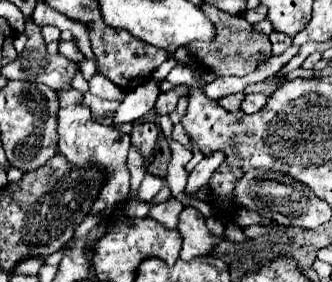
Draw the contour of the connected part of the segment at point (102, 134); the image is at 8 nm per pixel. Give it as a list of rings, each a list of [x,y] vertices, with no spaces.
[[[68,87],[68,91],[56,91],[58,99],[60,99],[60,115],[58,115],[58,149],[62,155],[68,157],[70,163],[74,165],[100,165],[102,169],[108,171],[108,181],[104,183],[98,199],[92,205],[90,215],[116,205],[116,203],[124,203],[128,193],[130,193],[130,173],[126,167],[126,157],[128,157],[128,147],[130,147],[130,137],[110,129],[108,125],[94,121],[92,113],[88,111],[88,107],[84,107],[84,95],[72,87]]]

